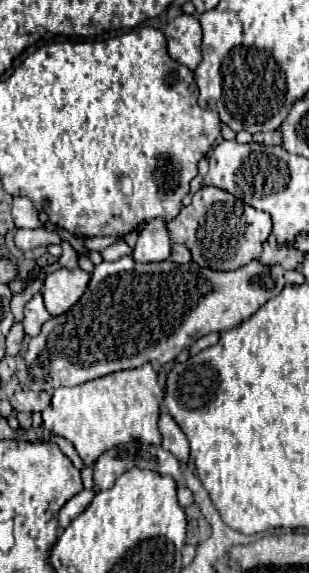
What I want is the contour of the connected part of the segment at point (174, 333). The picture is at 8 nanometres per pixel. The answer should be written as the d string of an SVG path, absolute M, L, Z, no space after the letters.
M130 255L120 257L118 261L102 261L94 267L88 289L84 291L80 301L64 315L48 319L42 325L42 331L30 339L24 353L24 369L18 369L16 377L22 389L52 393L54 389L64 385L82 385L114 371L140 367L146 361L160 365L170 363L178 357L178 353L190 349L190 345L200 337L210 333L224 333L246 321L268 299L276 297L284 289L284 285L290 281L290 275L292 273L282 269L280 265L264 265L256 259L234 271L212 271L198 265L194 265L194 271L190 271L188 263L178 265L170 259L160 263L136 263Z

